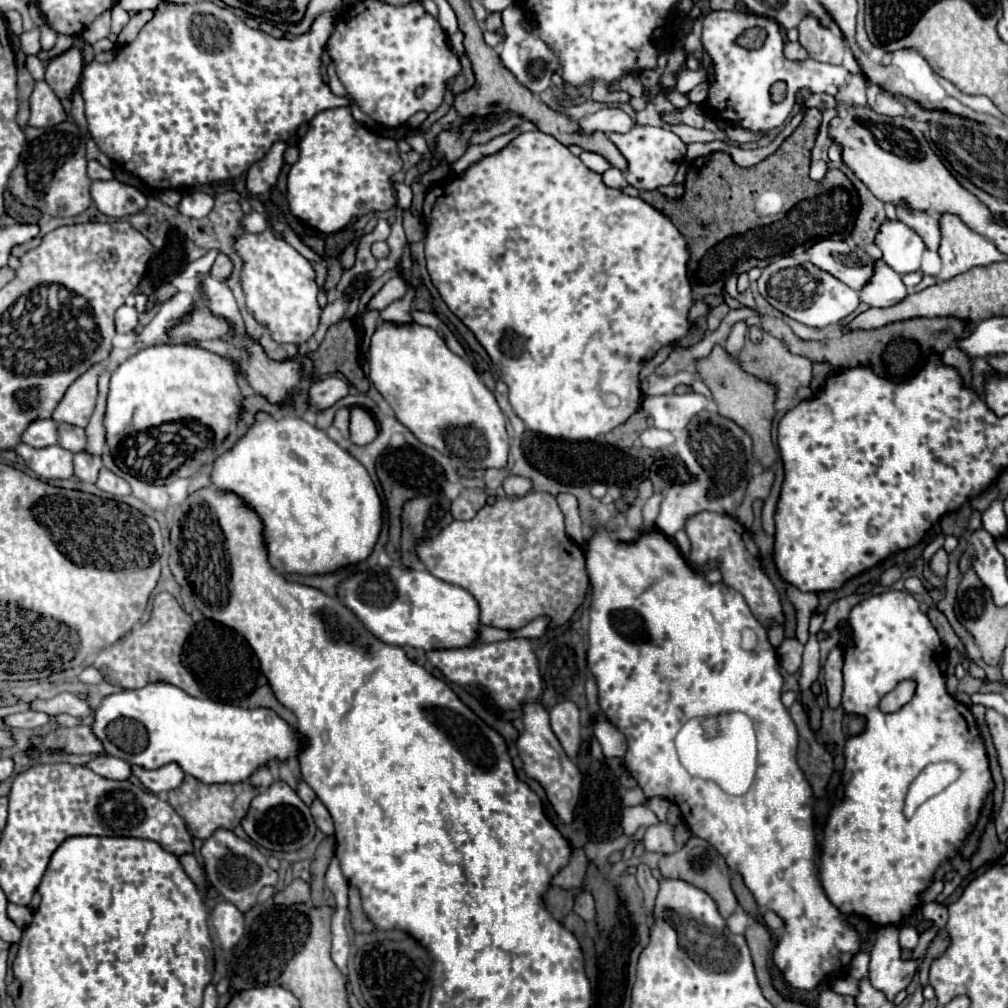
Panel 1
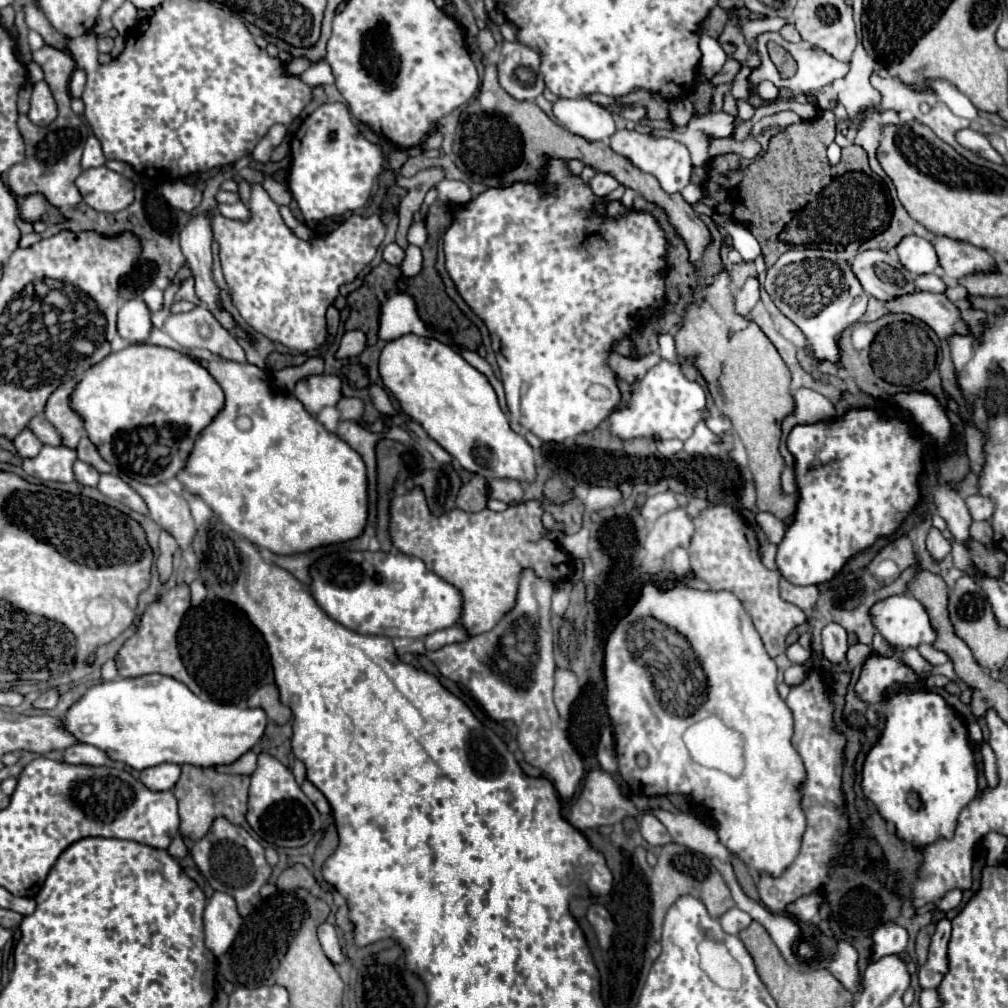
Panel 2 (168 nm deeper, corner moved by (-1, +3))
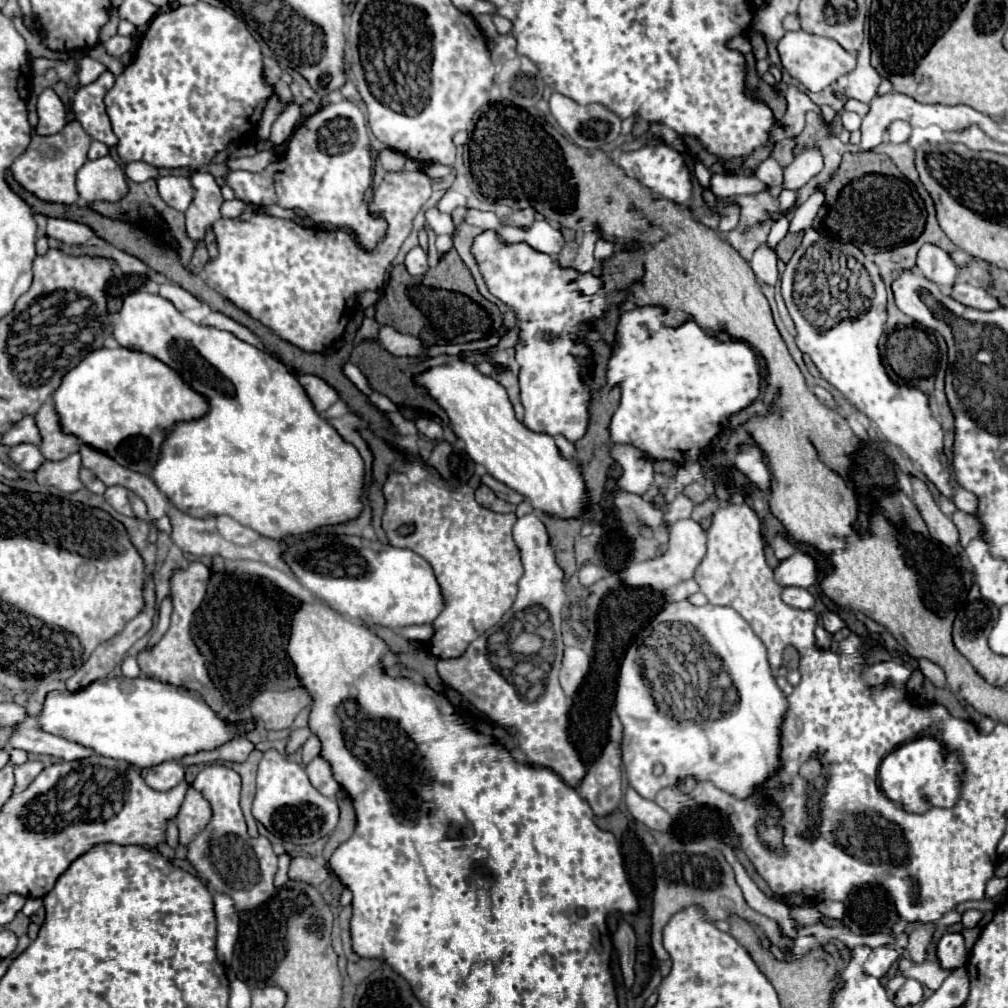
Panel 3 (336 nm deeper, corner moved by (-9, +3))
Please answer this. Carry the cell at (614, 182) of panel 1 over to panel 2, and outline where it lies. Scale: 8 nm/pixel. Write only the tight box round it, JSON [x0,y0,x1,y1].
[590,172,618,198]

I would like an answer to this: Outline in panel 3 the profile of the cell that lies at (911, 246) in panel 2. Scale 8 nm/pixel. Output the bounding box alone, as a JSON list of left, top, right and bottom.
[916,244,958,288]

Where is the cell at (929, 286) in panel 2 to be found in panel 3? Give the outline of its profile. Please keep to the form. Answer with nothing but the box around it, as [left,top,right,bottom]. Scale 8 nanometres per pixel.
[950,282,998,310]

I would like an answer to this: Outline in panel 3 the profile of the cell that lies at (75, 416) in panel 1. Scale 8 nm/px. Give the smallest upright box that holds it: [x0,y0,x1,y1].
[36,400,82,460]

